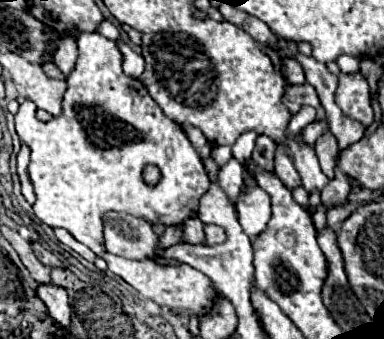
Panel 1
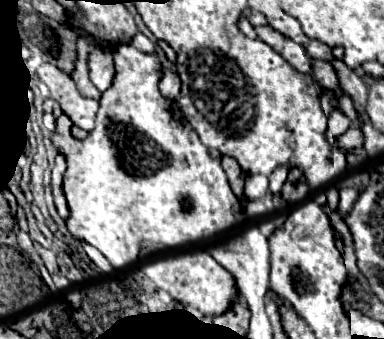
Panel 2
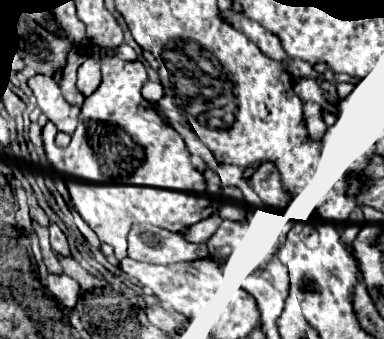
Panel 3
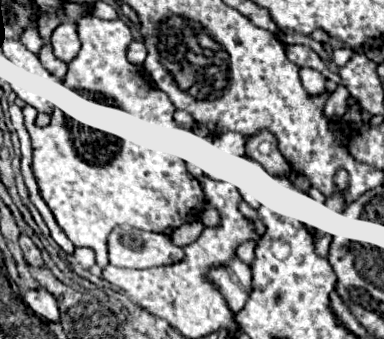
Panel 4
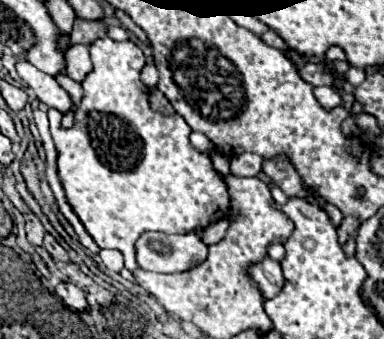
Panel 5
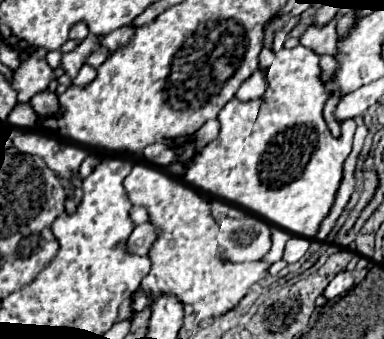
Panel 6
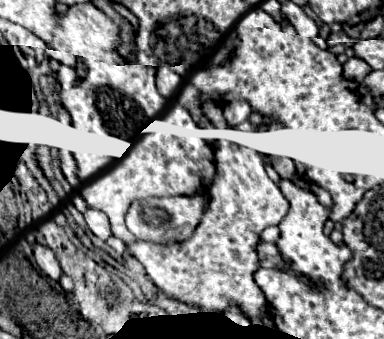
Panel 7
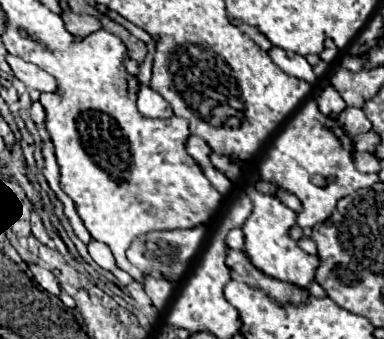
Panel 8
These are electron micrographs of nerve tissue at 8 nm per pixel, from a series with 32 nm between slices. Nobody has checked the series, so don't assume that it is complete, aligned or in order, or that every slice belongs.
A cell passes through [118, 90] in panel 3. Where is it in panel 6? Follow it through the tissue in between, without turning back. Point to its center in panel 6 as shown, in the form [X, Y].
[267, 188]

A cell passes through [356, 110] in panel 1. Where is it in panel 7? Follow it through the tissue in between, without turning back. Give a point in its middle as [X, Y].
[377, 53]

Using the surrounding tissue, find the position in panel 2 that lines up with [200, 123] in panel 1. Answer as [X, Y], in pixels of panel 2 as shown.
[235, 150]

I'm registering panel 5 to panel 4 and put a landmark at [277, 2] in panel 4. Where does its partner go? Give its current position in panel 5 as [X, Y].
[289, 21]

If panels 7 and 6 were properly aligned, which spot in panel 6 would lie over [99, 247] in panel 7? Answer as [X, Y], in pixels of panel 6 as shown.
[292, 270]

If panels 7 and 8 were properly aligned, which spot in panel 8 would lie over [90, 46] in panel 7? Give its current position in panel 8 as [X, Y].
[103, 72]

